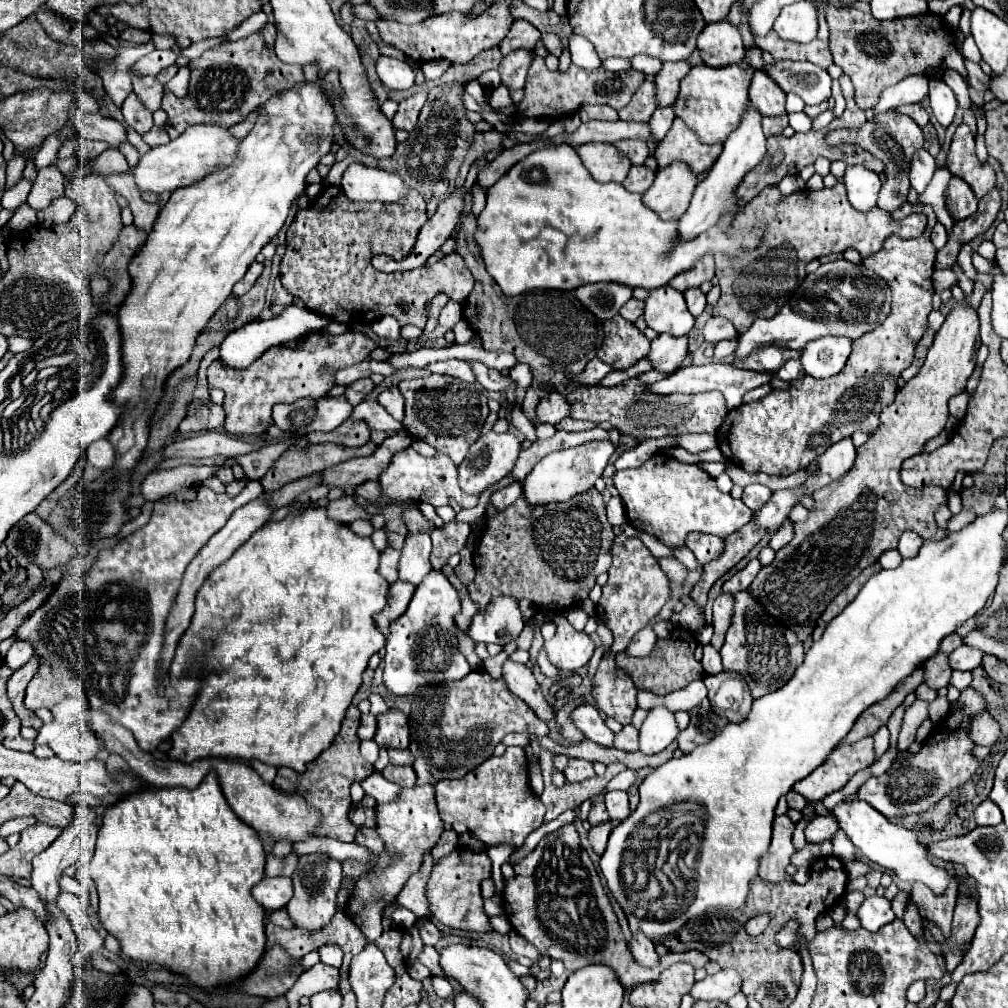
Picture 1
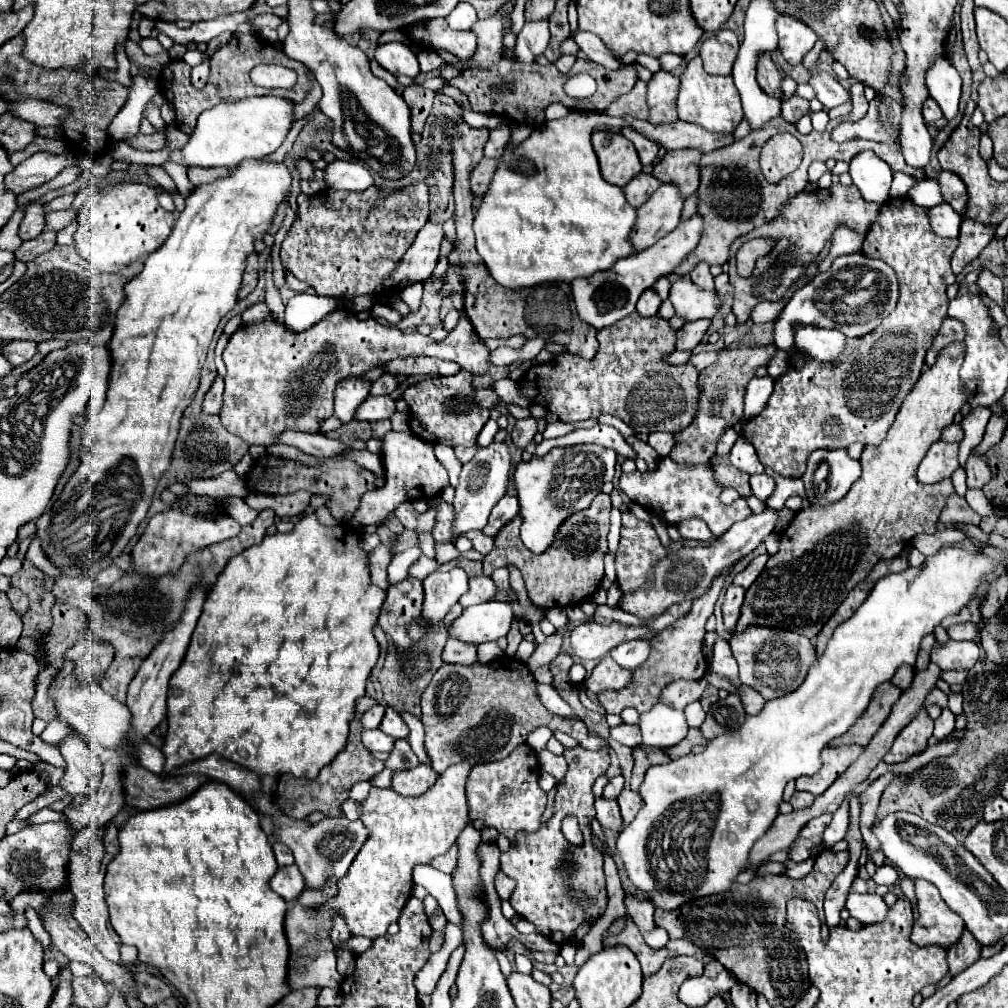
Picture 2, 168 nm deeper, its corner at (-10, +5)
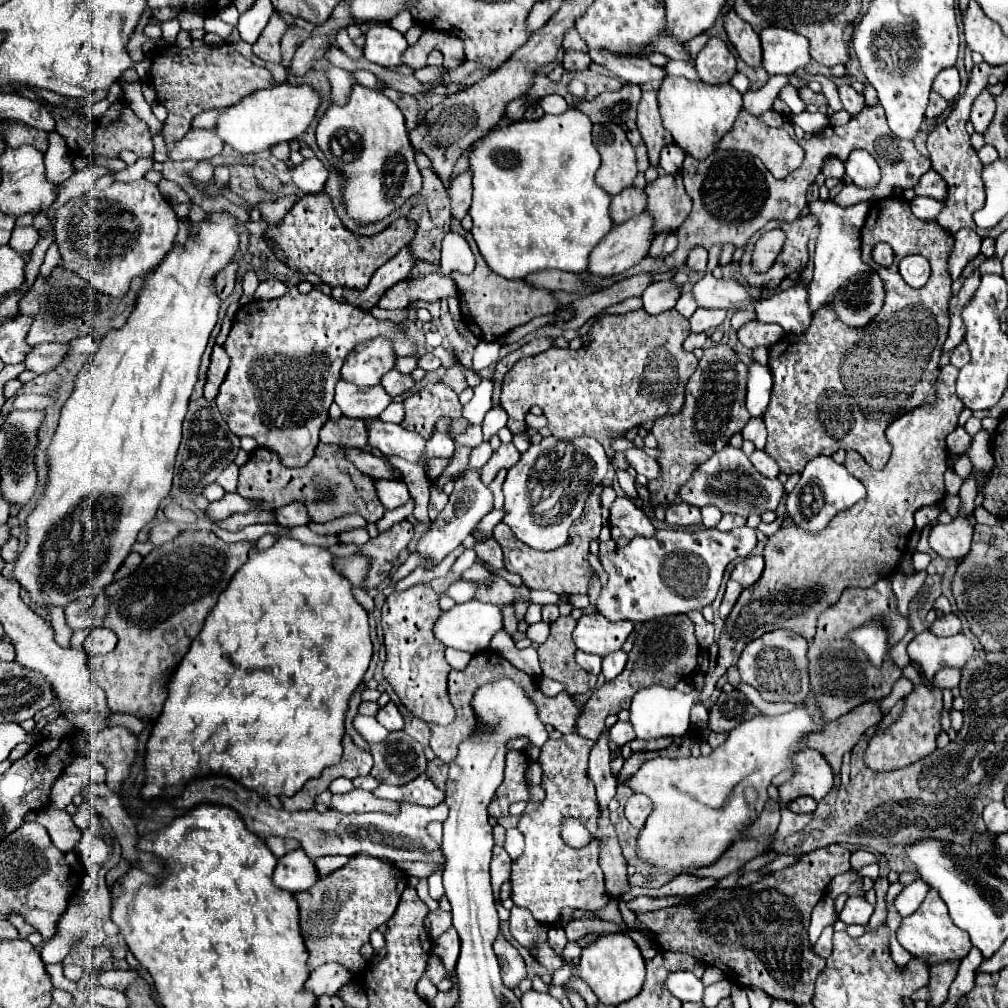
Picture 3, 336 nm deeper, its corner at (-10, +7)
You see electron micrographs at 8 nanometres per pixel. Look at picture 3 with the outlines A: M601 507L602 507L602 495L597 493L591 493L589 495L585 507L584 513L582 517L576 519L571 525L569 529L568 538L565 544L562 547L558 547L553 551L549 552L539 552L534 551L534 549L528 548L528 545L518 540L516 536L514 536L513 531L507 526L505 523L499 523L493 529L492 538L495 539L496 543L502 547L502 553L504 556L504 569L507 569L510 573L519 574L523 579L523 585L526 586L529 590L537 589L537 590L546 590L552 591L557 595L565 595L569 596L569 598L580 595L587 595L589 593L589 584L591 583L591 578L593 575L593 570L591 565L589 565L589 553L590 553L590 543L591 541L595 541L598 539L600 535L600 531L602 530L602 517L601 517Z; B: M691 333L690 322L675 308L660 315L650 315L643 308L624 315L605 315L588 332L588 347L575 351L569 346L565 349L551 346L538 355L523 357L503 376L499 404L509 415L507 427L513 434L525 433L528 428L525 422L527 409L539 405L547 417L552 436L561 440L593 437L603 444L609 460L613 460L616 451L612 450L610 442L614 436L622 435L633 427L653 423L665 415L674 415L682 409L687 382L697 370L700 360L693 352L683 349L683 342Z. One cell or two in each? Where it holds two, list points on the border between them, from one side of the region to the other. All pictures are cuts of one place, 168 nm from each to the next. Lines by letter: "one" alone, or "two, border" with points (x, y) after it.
A: one
B: one

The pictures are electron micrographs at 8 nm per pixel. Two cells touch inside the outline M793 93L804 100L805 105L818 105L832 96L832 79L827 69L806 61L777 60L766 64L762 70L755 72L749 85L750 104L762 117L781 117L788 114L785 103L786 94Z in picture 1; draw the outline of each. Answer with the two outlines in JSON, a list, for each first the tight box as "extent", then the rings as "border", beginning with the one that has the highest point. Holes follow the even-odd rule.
[{"extent":[762,60,832,105],"border":[[[777,60],[773,64],[766,64],[762,69],[775,85],[779,86],[786,94],[793,93],[804,100],[805,105],[818,105],[829,100],[832,96],[832,79],[827,69],[806,61]]]},{"extent":[748,70,788,117],"border":[[[762,70],[755,72],[748,90],[750,104],[762,117],[781,117],[788,114],[785,92]]]}]

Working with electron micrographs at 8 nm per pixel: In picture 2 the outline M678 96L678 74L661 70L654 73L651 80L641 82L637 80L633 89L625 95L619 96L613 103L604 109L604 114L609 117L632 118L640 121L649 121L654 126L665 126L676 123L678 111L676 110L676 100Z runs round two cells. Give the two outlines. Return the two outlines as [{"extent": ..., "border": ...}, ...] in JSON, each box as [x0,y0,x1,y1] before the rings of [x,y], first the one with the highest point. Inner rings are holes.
[{"extent":[646,70,678,126],"border":[[[661,70],[654,73],[647,82],[646,102],[648,108],[647,121],[654,126],[665,126],[676,123],[678,111],[678,74]]]},{"extent":[604,80,648,121],"border":[[[637,80],[633,89],[625,95],[619,96],[604,109],[609,117],[632,118],[645,121],[648,117],[646,102],[647,82]]]}]

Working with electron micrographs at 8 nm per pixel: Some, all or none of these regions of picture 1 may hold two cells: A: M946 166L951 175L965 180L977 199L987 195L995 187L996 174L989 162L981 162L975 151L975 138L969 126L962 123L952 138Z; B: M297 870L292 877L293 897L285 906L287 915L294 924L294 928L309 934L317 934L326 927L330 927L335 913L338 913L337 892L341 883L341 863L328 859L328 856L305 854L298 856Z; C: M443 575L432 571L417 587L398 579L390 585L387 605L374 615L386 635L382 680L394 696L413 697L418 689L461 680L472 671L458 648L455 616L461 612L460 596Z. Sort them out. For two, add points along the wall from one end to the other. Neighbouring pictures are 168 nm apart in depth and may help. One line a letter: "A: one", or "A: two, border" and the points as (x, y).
A: one
B: one
C: two, border (416, 587), (408, 606), (389, 626), (387, 635)

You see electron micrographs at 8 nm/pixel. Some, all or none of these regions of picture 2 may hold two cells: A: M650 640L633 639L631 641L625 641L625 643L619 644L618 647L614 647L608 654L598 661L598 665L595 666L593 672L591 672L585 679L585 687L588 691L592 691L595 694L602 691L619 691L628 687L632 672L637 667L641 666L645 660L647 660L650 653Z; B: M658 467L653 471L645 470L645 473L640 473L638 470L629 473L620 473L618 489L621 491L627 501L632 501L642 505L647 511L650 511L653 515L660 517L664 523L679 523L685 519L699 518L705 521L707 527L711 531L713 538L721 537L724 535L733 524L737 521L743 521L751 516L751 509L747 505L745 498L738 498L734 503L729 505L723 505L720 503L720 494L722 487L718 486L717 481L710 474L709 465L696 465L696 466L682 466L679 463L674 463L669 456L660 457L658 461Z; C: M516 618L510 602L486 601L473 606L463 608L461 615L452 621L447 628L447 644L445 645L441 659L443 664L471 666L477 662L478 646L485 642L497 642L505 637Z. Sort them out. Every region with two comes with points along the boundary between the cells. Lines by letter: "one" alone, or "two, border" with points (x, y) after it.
A: two, border (609, 655), (619, 666), (632, 671)
B: one
C: two, border (449, 638), (455, 638), (458, 641), (477, 646)

